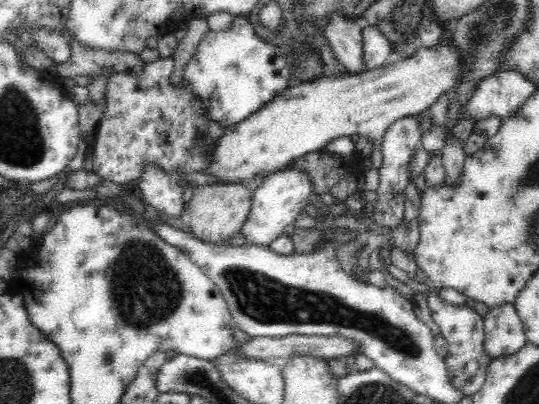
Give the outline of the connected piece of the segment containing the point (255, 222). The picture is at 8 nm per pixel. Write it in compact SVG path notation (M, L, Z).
M283 168L264 176L262 183L252 195L251 209L240 231L241 236L247 240L247 245L271 249L272 242L285 235L285 228L294 224L299 214L304 212L311 194L312 183L305 171Z

